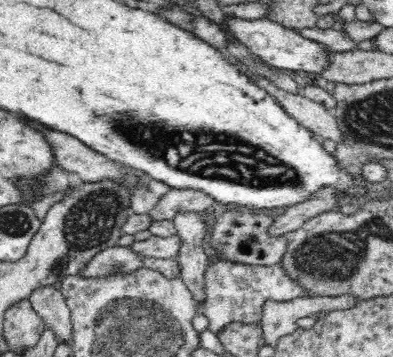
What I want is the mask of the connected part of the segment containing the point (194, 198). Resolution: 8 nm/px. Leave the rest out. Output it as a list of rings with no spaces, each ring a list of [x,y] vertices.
[[[170,188],[149,211],[150,226],[154,222],[173,220],[178,211],[208,211],[210,205],[214,205],[214,200],[200,191]]]

